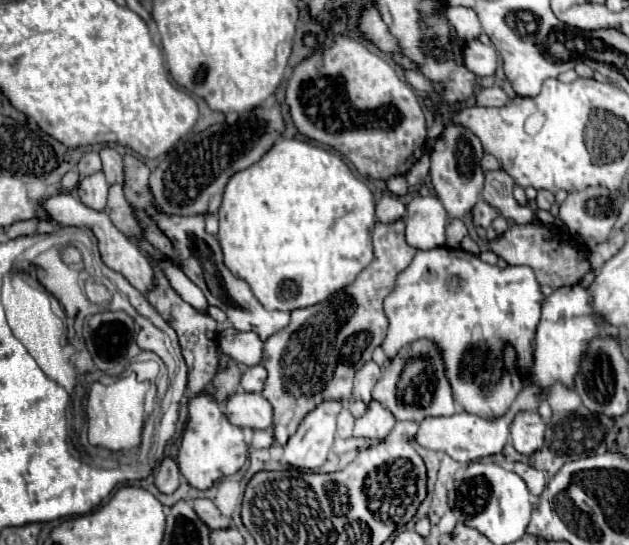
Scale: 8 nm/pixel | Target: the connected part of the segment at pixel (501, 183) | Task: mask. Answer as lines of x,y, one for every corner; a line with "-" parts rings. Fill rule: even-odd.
501,169
501,171
489,171
485,175
483,185
483,199
501,211
505,219
513,219
517,225
531,223
535,213
529,207
521,207
513,197
513,179

